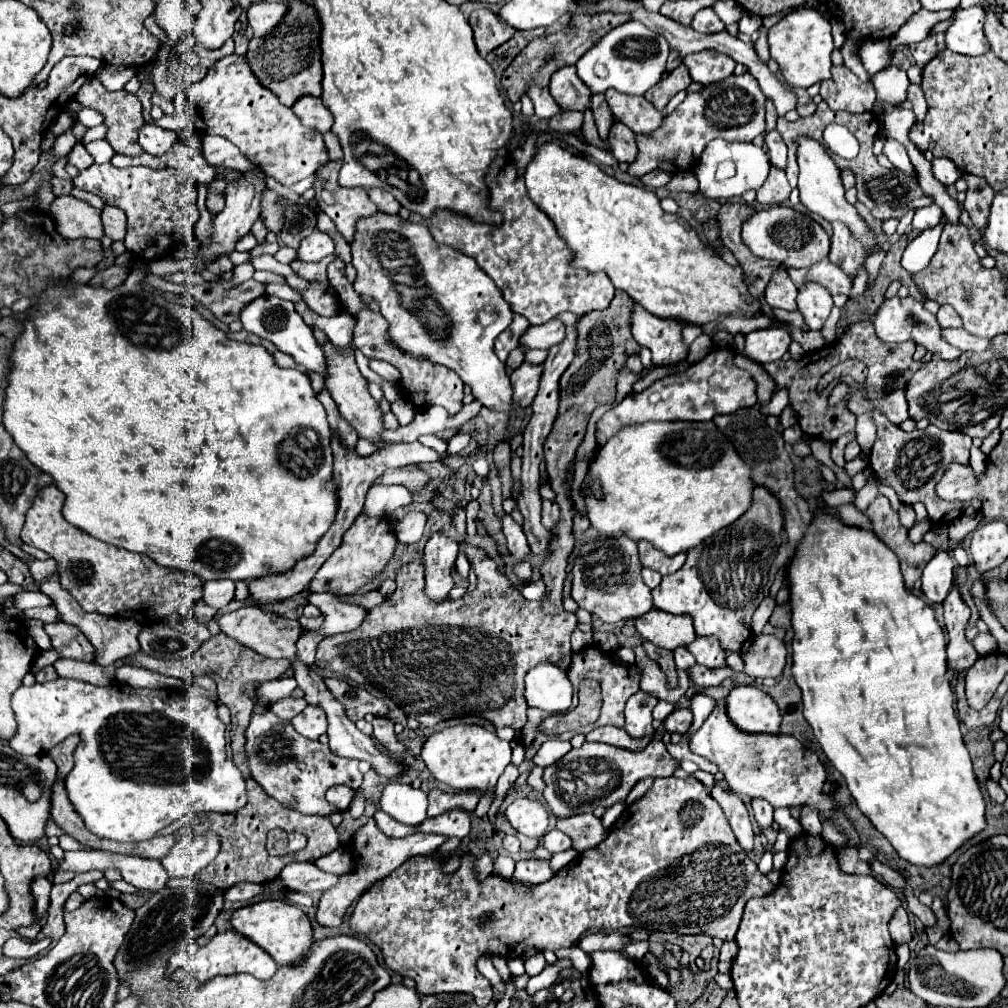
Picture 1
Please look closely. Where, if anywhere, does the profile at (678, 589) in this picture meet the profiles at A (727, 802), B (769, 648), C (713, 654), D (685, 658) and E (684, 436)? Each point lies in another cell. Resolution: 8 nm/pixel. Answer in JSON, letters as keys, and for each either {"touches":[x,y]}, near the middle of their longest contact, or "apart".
{"A":"apart","B":{"touches":[745,642]},"C":{"touches":[711,635]},"D":"apart","E":{"touches":[748,506]}}

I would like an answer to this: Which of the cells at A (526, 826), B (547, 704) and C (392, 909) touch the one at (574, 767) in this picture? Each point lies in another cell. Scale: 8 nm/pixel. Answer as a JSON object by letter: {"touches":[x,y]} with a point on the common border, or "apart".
{"A":{"touches":[546,806]},"B":"apart","C":{"touches":[663,777]}}

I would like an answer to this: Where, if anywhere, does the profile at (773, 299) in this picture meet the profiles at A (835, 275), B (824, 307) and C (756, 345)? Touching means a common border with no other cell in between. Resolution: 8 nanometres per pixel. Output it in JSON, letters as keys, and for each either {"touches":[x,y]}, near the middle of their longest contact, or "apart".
{"A":{"touches":[790,278]},"B":{"touches":[796,298]},"C":"apart"}

